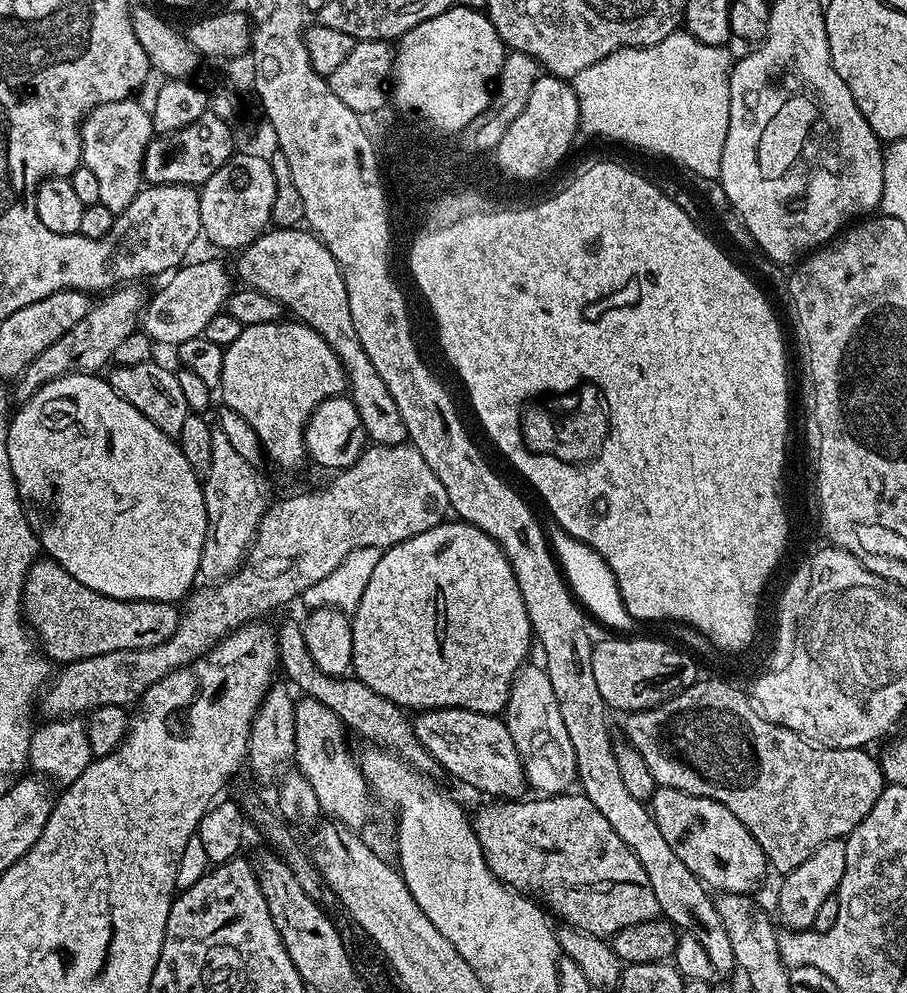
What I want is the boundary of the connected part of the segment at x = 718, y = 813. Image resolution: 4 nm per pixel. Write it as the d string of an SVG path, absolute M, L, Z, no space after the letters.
M657 787L650 799L650 811L654 822L658 822L658 830L662 830L662 838L666 838L670 850L674 850L674 854L678 854L678 858L682 858L682 862L686 862L688 869L699 880L704 881L709 889L717 893L733 892L746 896L755 893L754 890L763 882L764 875L769 875L770 865L766 854L762 854L762 846L758 846L750 830L746 830L746 826L738 822L738 818L734 818L734 814L730 814L726 806L710 798L691 796L682 790Z

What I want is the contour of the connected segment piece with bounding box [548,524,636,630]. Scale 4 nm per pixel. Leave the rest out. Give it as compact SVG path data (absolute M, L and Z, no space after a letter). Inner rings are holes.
M551 525L548 533L553 555L557 558L557 563L568 581L569 588L584 610L591 617L593 615L598 621L614 630L630 630L635 627L636 621L626 610L621 592L618 590L617 580L610 568L606 566L605 560L592 548L573 538L559 525Z

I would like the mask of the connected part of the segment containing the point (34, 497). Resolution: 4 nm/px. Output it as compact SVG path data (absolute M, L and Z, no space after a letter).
M71 372L69 376L59 376L50 382L46 382L46 386L42 386L28 400L23 401L19 405L20 409L11 413L8 422L8 449L10 450L10 470L14 474L14 482L16 489L20 495L20 501L24 507L26 518L30 522L33 532L36 534L39 547L46 551L47 559L58 562L58 566L62 566L62 570L66 570L66 574L70 574L70 578L78 578L78 582L82 582L82 586L90 586L90 590L94 590L98 594L106 594L110 598L118 598L119 600L161 600L167 604L180 602L185 599L193 591L194 585L200 576L199 559L202 558L203 543L207 534L207 510L204 501L204 485L201 477L192 469L190 462L186 462L186 454L182 454L179 443L173 437L162 434L162 430L158 430L158 426L154 426L154 422L150 422L150 418L146 418L146 414L142 414L138 410L134 410L134 406L130 406L130 402L126 402L126 398L118 395L103 375L93 374L91 372Z

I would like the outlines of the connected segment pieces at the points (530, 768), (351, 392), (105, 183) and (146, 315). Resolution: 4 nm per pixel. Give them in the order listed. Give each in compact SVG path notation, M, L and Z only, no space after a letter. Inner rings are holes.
M526 662L514 674L502 719L510 730L510 738L514 738L514 746L518 746L527 787L537 788L537 793L545 796L559 796L577 783L576 755L574 746L570 746L570 734L566 734L566 722L562 722L562 710L558 710L558 698L554 686L550 686L548 672L539 663L532 663Z
M303 227L278 228L265 230L258 239L239 249L235 275L241 285L250 287L264 296L274 298L281 309L288 308L299 323L307 324L315 330L334 350L344 368L347 395L362 418L362 426L369 441L377 444L402 444L408 440L408 431L398 414L386 382L378 378L374 362L362 350L358 330L354 330L354 318L350 318L350 298L346 298L346 282L334 254L326 250L315 232Z
M136 98L98 104L84 117L80 134L82 164L98 178L99 203L117 214L125 212L145 183L144 155L154 138L149 109Z
M200 260L197 264L188 262L175 269L175 271L163 281L165 284L162 285L153 296L151 293L150 299L145 303L143 313L138 321L139 327L157 345L169 344L169 346L175 346L186 342L186 338L202 336L206 322L210 322L210 318L214 318L220 313L225 307L229 296L234 291L234 285L232 285L232 280L234 284L234 276L229 269L228 272L216 260Z

